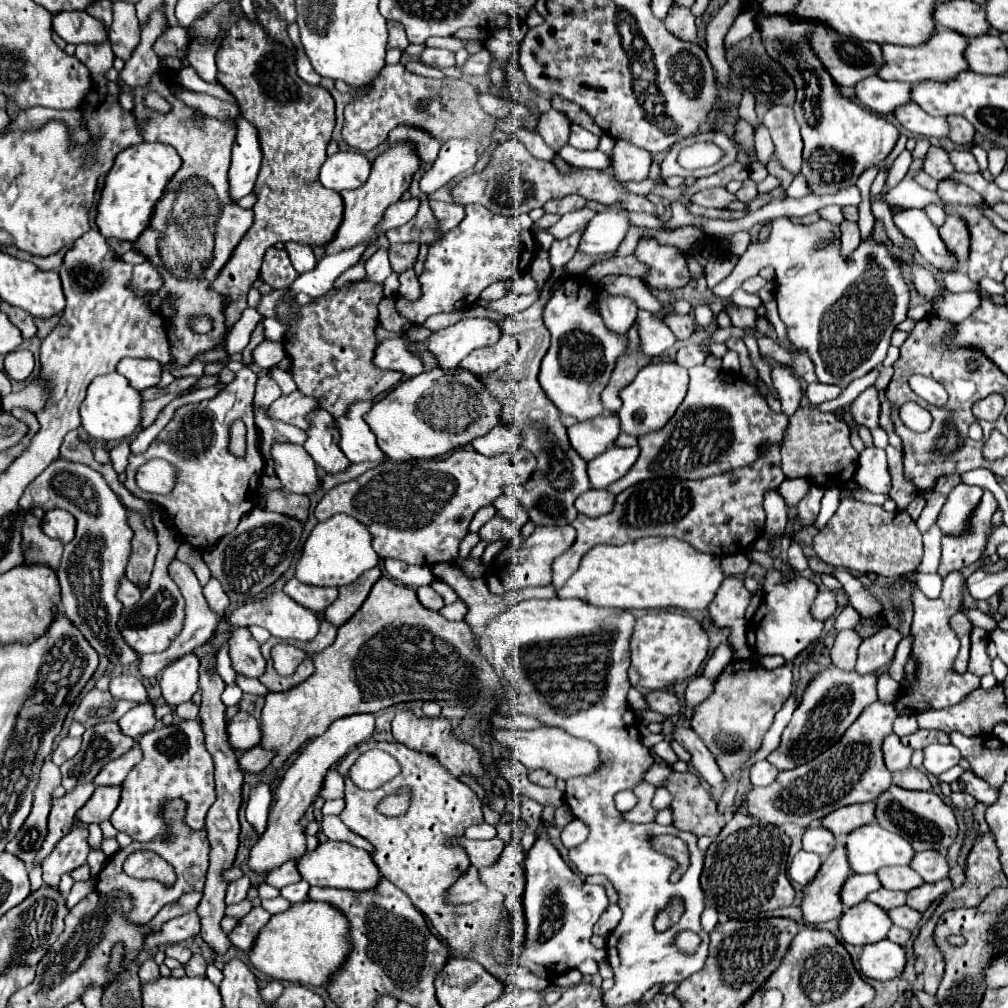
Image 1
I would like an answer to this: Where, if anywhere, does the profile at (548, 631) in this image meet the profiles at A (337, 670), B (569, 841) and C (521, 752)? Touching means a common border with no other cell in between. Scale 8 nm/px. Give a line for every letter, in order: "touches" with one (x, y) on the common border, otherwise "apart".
A: touches (489, 665)
B: touches (588, 831)
C: touches (583, 739)

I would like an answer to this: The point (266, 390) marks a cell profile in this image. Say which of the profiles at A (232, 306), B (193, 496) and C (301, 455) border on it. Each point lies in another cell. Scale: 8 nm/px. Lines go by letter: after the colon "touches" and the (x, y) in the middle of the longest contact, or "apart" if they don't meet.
A: apart
B: touches (254, 391)
C: apart

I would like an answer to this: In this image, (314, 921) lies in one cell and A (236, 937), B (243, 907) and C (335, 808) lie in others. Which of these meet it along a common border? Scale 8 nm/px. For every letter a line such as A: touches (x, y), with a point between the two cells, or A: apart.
A: touches (258, 933)
B: apart
C: apart

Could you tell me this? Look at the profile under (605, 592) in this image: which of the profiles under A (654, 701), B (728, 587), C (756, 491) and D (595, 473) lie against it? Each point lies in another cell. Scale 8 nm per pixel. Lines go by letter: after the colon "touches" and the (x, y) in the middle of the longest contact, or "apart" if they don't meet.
A: apart
B: touches (716, 593)
C: touches (634, 541)
D: apart

